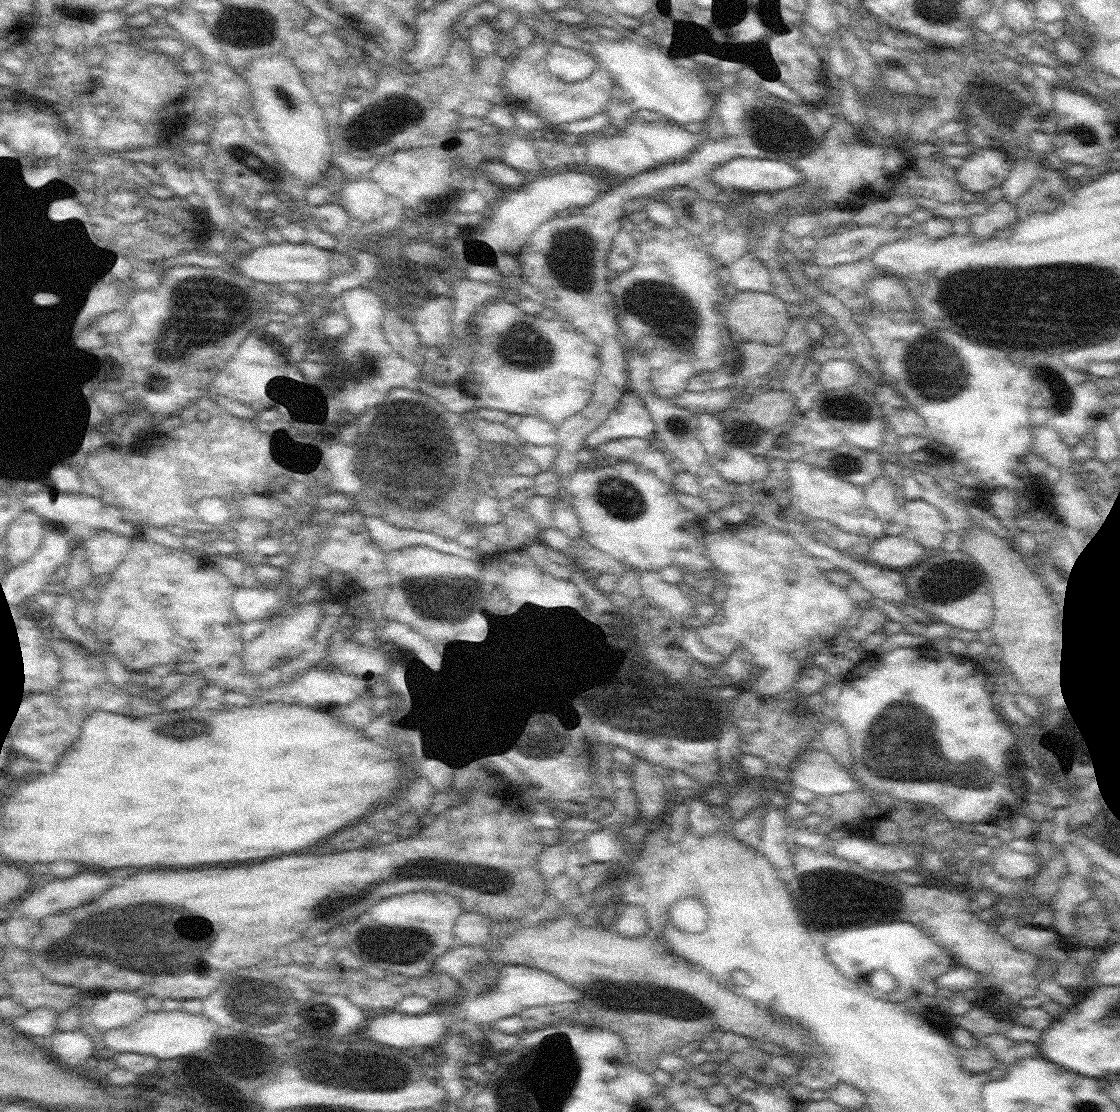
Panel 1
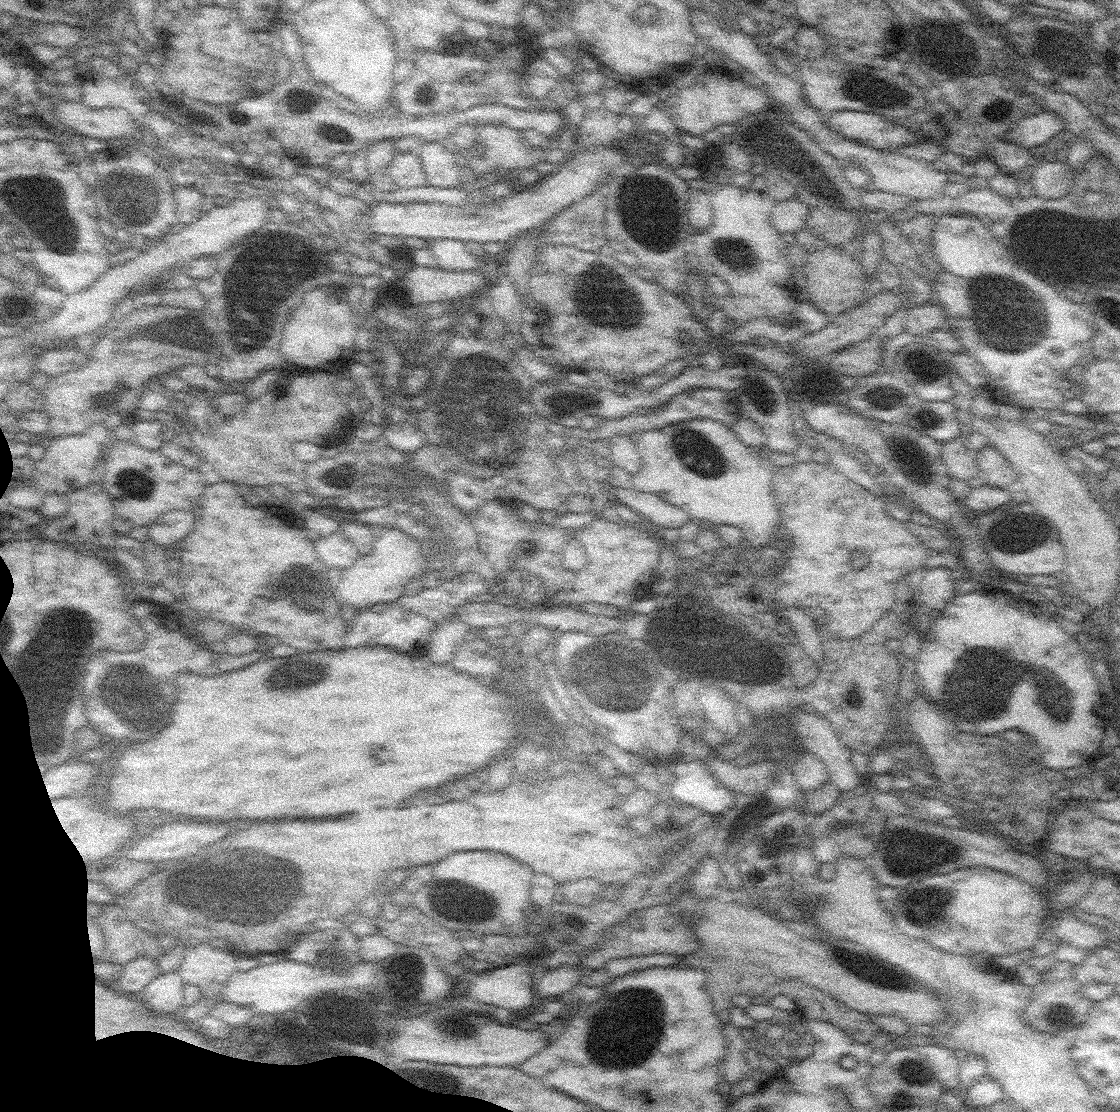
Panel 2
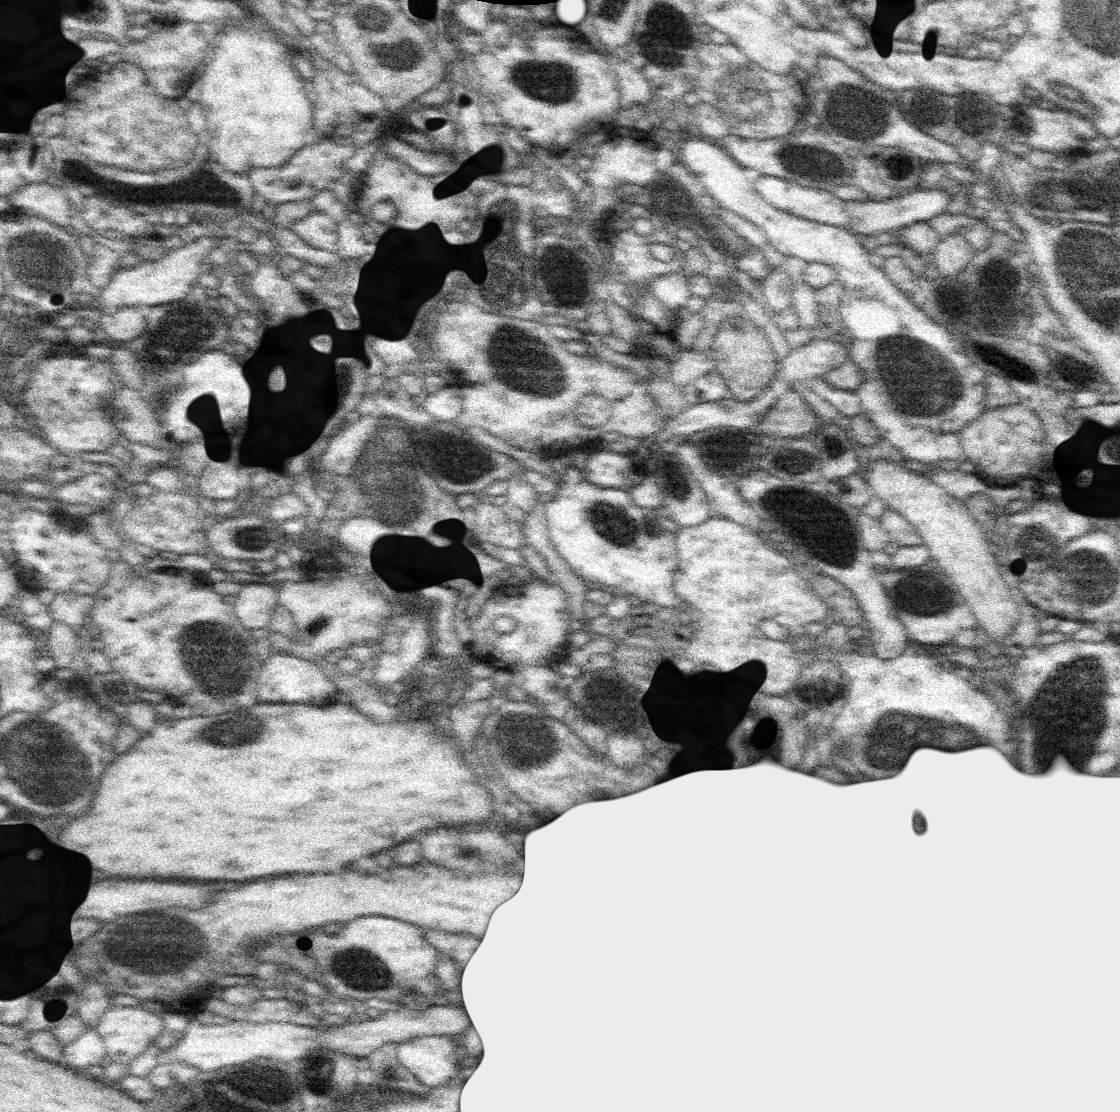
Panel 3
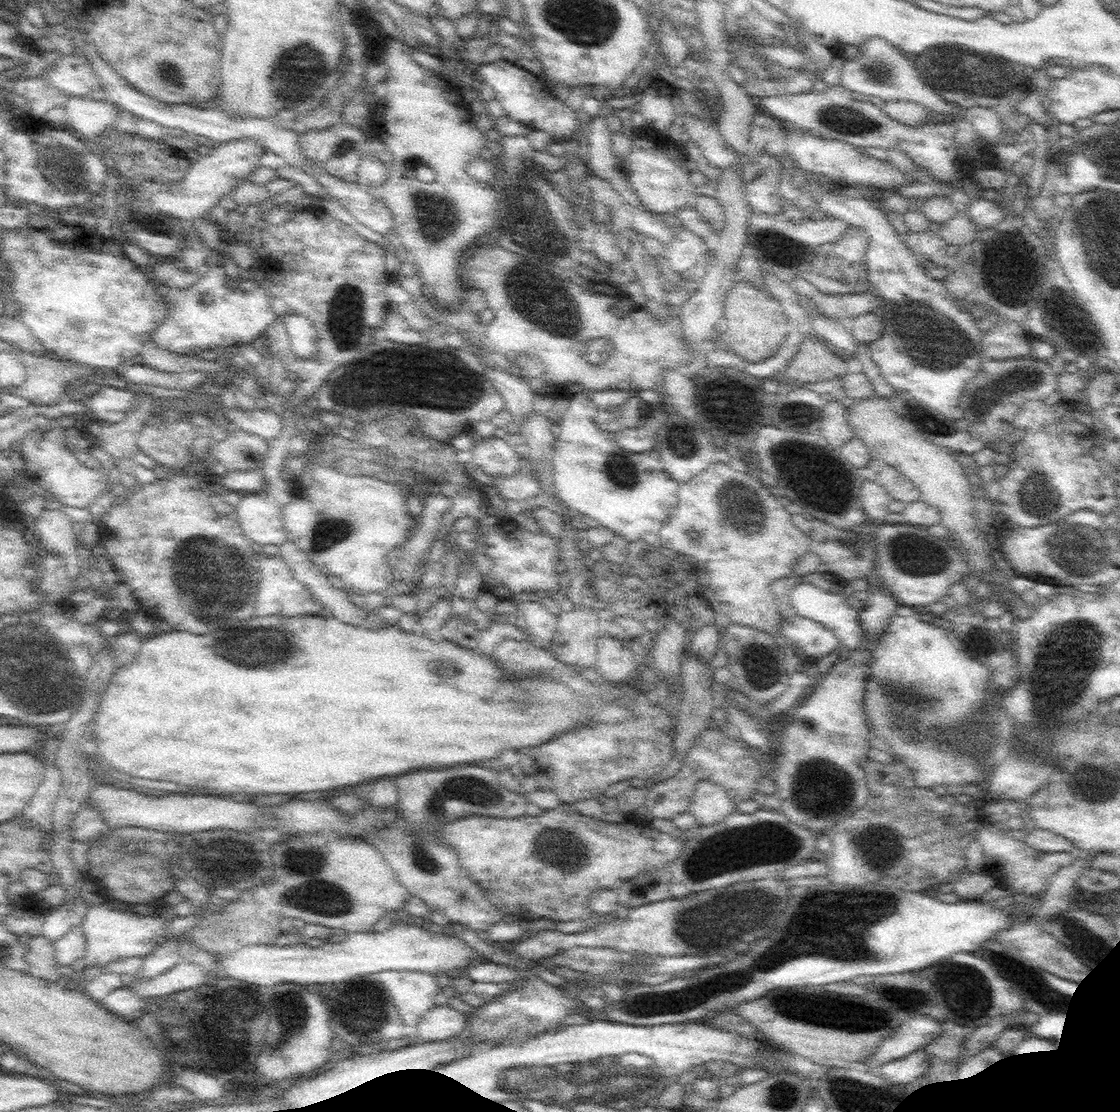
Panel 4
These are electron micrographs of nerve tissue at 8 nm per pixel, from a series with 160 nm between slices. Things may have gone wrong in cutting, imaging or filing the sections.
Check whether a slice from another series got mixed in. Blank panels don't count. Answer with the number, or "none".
none

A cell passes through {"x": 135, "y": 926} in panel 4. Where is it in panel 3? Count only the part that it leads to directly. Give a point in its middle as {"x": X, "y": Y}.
{"x": 128, "y": 1031}

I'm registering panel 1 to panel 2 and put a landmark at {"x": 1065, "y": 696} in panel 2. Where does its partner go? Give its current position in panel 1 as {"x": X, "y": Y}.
{"x": 989, "y": 748}

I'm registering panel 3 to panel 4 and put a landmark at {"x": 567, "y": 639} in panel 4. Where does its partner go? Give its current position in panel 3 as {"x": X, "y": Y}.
{"x": 577, "y": 700}

